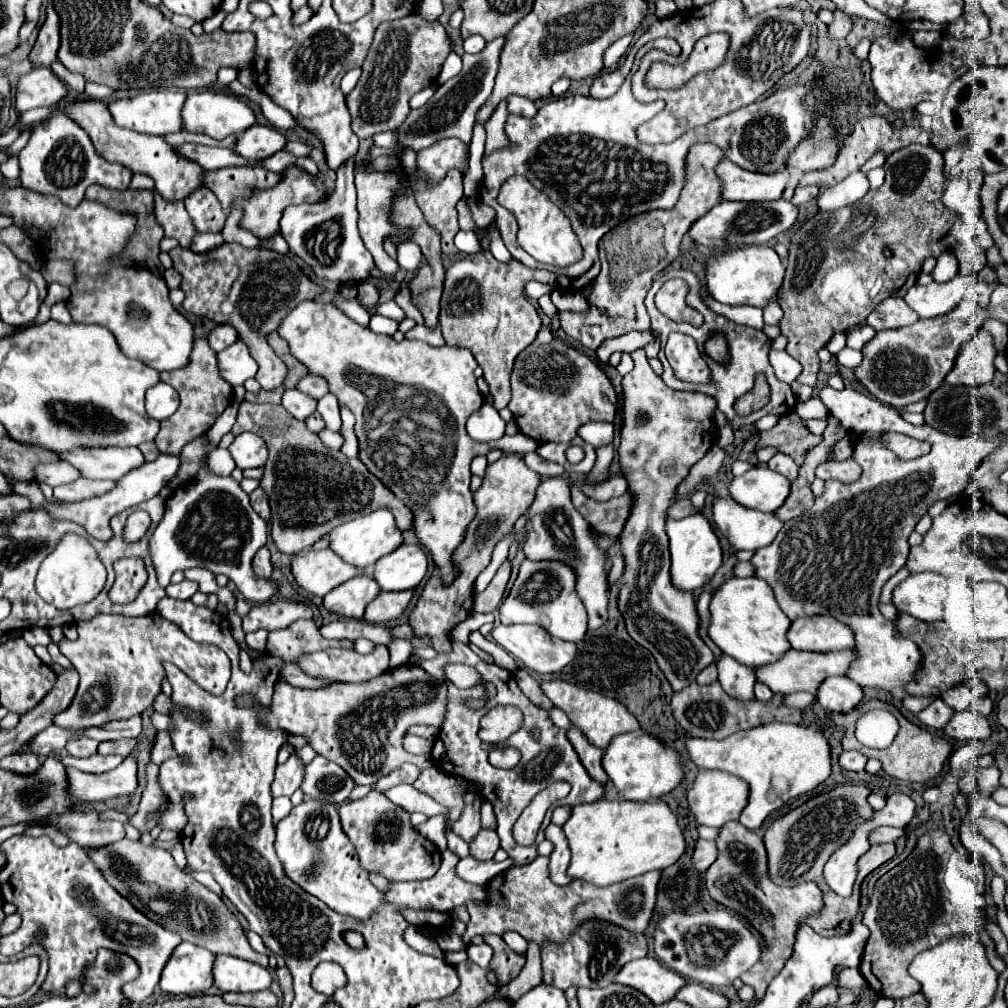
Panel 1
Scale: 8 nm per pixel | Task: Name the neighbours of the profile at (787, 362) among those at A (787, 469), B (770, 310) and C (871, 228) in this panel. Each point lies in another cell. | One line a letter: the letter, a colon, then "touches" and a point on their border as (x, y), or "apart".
A: apart
B: apart
C: touches (796, 360)

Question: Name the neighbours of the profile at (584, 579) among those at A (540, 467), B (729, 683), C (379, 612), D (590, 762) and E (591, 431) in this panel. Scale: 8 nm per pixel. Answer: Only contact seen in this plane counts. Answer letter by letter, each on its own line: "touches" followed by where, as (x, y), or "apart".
A: touches (550, 477)
B: apart
C: apart
D: apart
E: apart

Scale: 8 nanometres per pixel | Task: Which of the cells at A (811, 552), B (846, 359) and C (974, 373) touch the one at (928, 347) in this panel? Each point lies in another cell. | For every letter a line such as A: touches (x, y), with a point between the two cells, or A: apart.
A: touches (879, 400)
B: touches (862, 360)
C: touches (957, 354)

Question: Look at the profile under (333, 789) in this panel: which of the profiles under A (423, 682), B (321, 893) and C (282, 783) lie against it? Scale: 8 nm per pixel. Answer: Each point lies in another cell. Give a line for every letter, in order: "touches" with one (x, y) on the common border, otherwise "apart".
A: touches (338, 766)
B: touches (320, 801)
C: touches (301, 776)

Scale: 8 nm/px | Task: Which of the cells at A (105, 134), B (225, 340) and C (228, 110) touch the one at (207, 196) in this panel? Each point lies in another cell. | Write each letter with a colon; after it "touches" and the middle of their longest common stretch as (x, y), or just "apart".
A: touches (191, 192)
B: apart
C: apart

